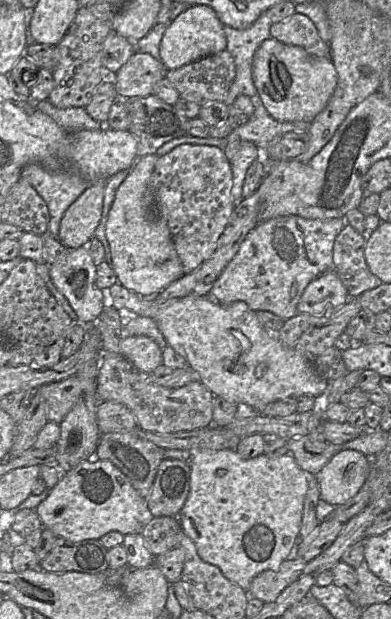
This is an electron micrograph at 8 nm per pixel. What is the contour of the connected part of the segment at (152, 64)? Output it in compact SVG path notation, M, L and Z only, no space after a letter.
M137 50L112 78L119 98L145 97L167 71L161 60Z

